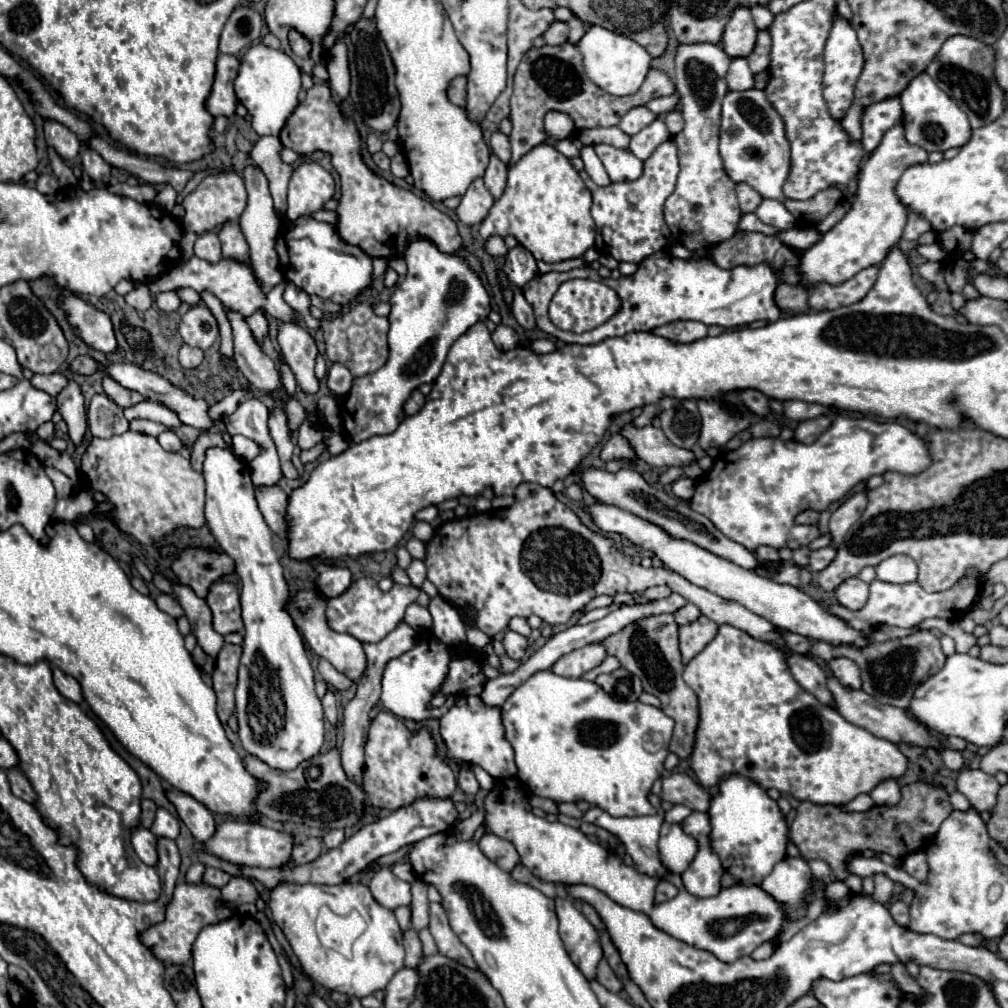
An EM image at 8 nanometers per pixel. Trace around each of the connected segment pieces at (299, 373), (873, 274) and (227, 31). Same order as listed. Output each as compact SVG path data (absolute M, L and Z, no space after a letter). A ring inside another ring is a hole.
M278 322L278 344L284 362L296 376L298 386L306 394L314 394L318 390L318 380L314 376L318 348L314 338L298 322Z
M878 266L864 268L854 278L846 280L844 284L830 286L830 284L818 284L810 290L808 296L808 308L810 310L836 310L840 306L854 304L866 296L866 292L874 286L878 278Z
M250 6L236 8L222 30L220 54L232 54L232 56L242 54L244 48L248 48L252 42L258 40L262 24L264 22L254 8Z

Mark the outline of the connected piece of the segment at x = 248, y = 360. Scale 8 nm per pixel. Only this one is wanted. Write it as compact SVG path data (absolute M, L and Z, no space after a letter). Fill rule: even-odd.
M226 308L226 316L230 320L232 336L234 336L234 360L240 372L244 374L244 378L252 386L260 390L268 390L272 394L276 392L282 400L286 400L274 360L262 352L252 330L248 328L246 318L240 312L230 310L230 308Z

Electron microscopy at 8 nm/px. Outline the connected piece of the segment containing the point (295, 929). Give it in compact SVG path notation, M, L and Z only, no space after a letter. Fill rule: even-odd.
M282 882L270 890L270 902L274 922L282 928L288 938L294 954L298 956L302 970L318 984L338 990L356 998L364 998L376 990L384 990L392 976L404 966L404 946L402 946L402 930L392 910L384 908L374 900L368 886L360 882L342 882L336 886L324 884L294 884ZM320 906L328 906L334 914L346 916L352 910L360 910L360 916L366 920L368 928L360 936L360 952L354 952L354 958L344 958L342 954L324 948L318 942L314 922Z

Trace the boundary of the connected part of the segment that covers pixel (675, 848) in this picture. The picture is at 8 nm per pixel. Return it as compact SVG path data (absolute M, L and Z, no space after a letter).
M664 822L660 830L660 858L670 872L682 874L694 860L698 852L698 842L686 834L680 824Z

